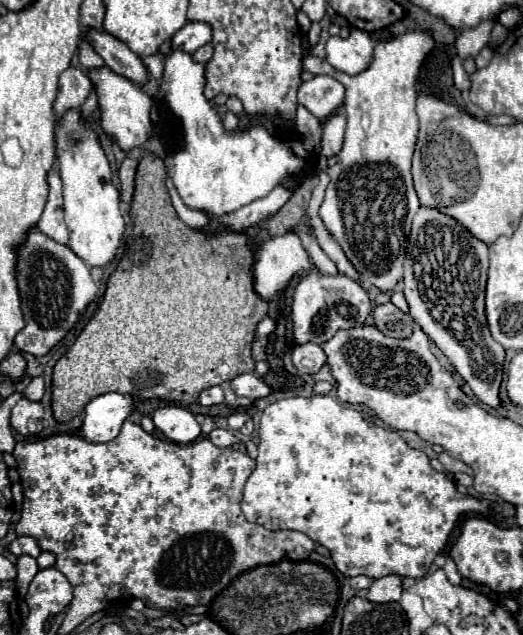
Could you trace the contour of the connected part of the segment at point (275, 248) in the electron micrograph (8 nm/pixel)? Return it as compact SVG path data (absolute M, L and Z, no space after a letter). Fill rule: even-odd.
M286 233L282 237L266 239L262 245L258 245L258 251L254 253L254 257L256 257L256 263L254 263L254 279L256 279L254 287L256 287L258 295L264 297L266 301L276 299L278 293L288 287L288 283L290 283L290 279L294 275L302 277L312 269L310 257L308 257L306 249L302 247L296 233Z

